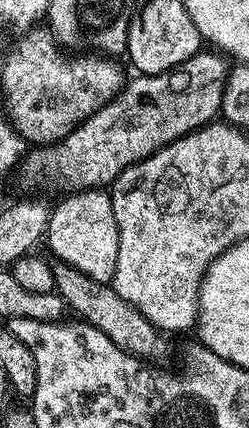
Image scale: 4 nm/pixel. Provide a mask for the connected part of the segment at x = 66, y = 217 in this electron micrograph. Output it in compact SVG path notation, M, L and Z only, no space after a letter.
M90 188L87 192L73 191L48 217L46 242L57 252L63 263L82 270L94 282L111 285L118 262L118 222L107 191Z

